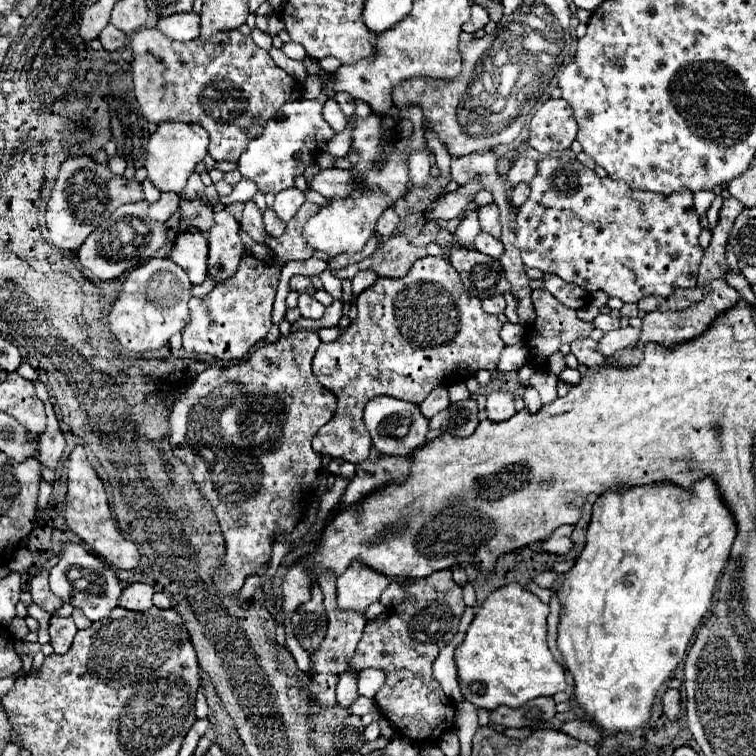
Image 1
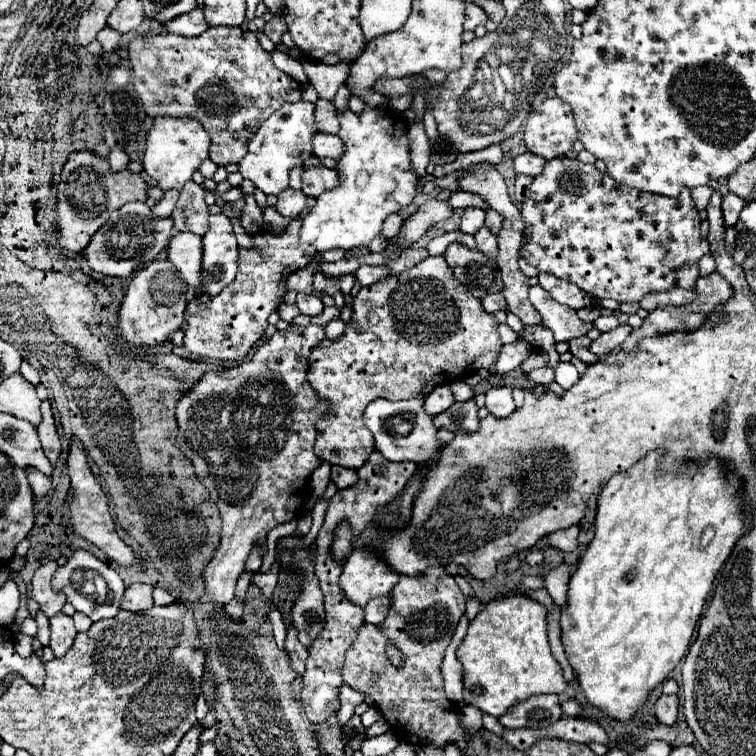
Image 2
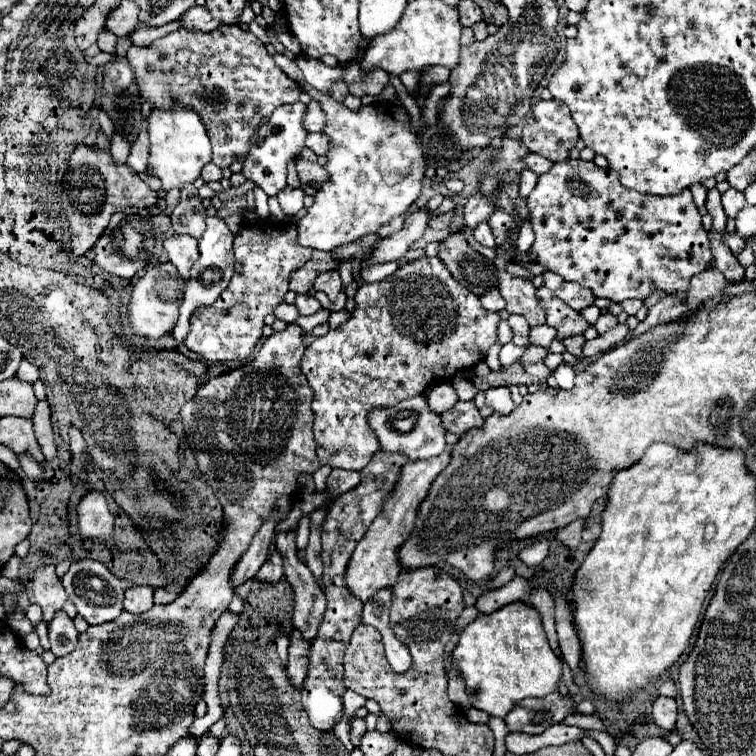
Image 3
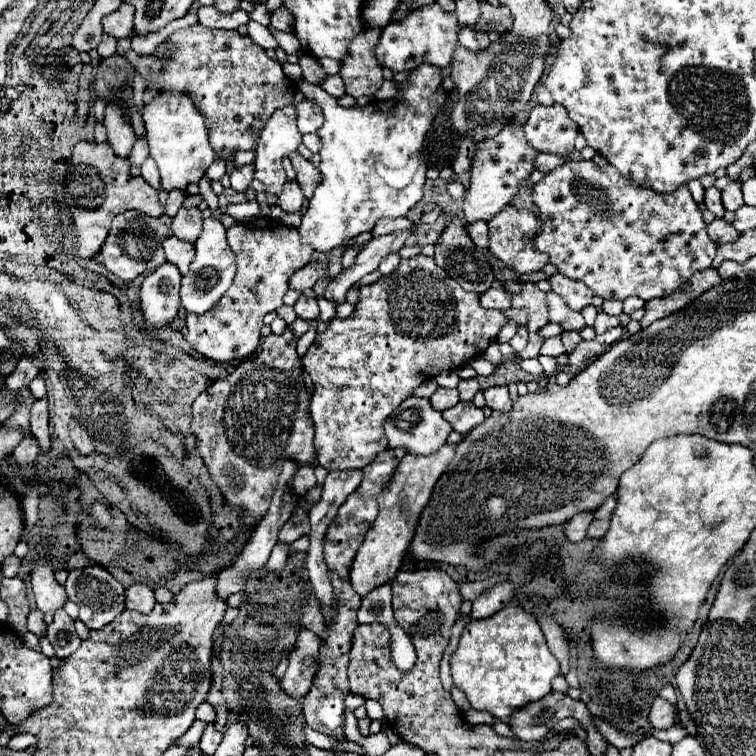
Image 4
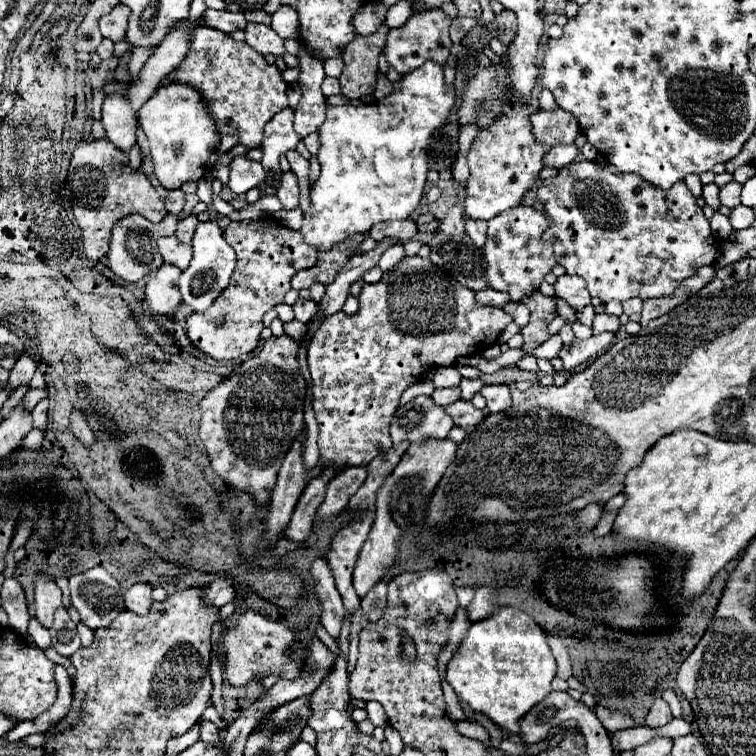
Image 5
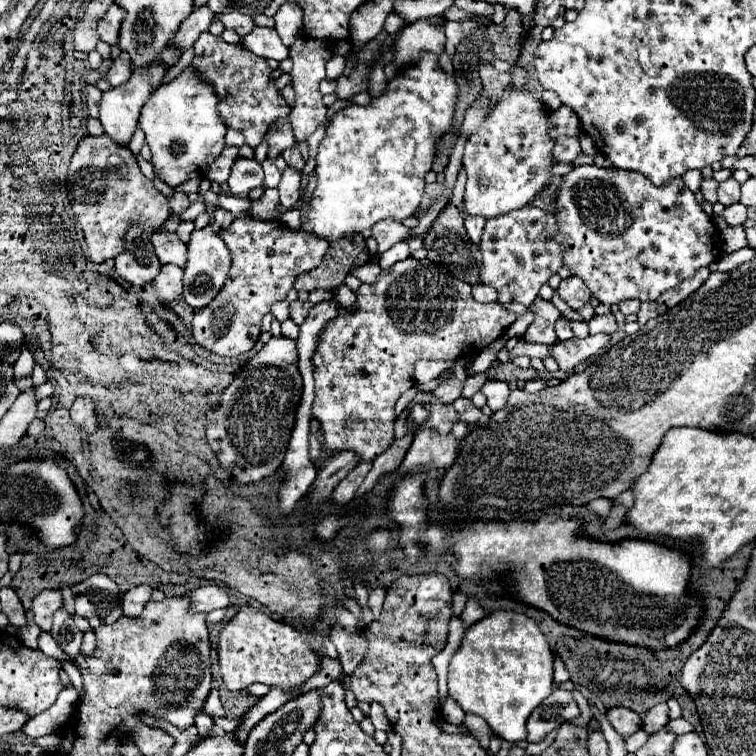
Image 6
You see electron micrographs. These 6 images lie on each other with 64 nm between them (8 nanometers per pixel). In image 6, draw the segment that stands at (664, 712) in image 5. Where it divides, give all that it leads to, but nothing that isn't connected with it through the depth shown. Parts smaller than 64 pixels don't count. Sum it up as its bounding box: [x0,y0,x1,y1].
[642,702,668,734]

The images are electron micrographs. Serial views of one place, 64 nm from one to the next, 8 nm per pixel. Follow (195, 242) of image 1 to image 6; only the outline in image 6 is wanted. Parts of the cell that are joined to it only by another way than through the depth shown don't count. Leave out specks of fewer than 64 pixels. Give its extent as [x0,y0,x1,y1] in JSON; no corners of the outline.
[150,232,186,266]

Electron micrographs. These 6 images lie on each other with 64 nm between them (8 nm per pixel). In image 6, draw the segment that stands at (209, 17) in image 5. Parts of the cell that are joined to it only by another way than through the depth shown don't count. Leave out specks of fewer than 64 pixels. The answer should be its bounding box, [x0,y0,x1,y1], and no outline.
[218,12,256,36]

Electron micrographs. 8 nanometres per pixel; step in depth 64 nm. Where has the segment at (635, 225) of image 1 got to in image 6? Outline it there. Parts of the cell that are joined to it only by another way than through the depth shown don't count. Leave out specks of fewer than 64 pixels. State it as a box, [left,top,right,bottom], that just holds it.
[554,164,722,306]

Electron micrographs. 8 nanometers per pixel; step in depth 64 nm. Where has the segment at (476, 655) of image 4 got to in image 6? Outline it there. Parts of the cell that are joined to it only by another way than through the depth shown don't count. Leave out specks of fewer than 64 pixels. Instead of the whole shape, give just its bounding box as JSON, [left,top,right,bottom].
[448,610,552,742]

